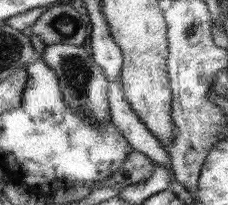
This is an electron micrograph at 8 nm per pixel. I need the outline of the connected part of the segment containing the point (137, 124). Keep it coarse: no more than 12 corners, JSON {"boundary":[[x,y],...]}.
{"boundary":[[120,79],[108,81],[110,118],[133,151],[171,167],[159,139],[134,113]]}

